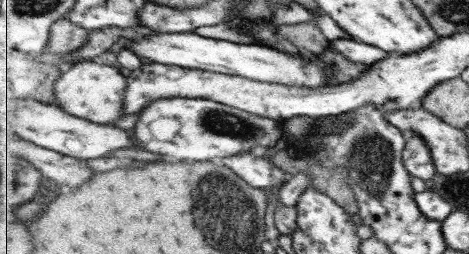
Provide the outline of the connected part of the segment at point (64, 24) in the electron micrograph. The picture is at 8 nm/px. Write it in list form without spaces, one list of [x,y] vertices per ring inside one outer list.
[[[68,18],[59,20],[52,27],[47,52],[71,54],[88,40],[90,33],[90,30],[78,26]]]

